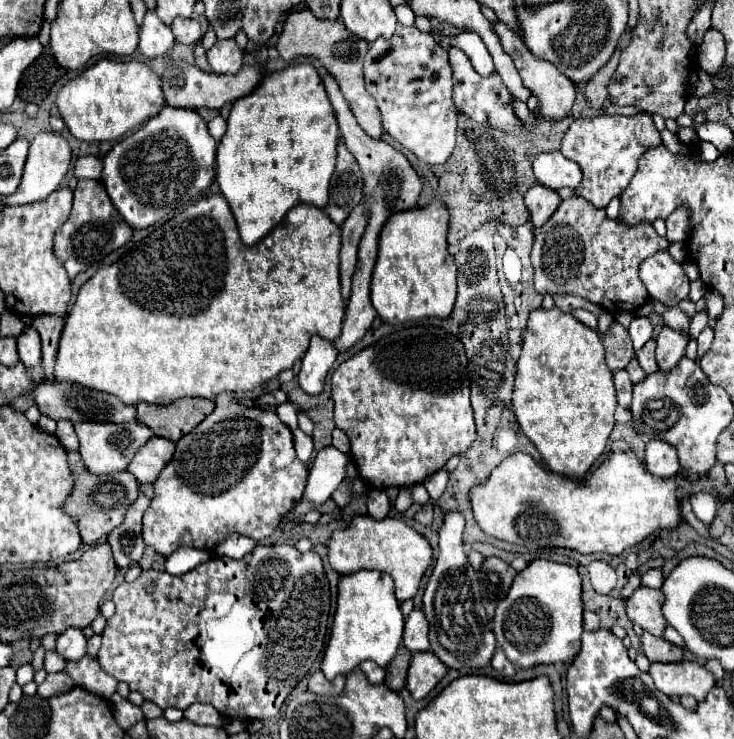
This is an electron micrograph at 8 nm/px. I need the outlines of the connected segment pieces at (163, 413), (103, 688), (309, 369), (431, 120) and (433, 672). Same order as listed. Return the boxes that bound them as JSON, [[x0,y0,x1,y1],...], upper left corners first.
[[136,399,214,441],[64,655,118,699],[298,335,338,395],[364,25,458,165],[406,651,448,699]]

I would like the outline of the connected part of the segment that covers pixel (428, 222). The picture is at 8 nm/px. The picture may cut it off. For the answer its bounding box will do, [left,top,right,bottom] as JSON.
[372,201,456,325]

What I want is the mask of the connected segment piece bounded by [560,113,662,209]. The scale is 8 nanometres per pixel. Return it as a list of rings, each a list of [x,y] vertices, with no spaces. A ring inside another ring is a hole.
[[[638,113],[634,117],[612,115],[612,117],[596,117],[596,119],[580,119],[570,125],[562,139],[562,155],[576,161],[582,167],[584,179],[580,187],[576,187],[576,195],[590,201],[594,207],[606,207],[614,197],[622,195],[628,187],[638,157],[654,149],[662,143],[658,129],[654,127],[650,113]]]

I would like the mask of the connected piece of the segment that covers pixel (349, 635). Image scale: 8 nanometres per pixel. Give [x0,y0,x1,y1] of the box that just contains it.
[322,569,404,679]

